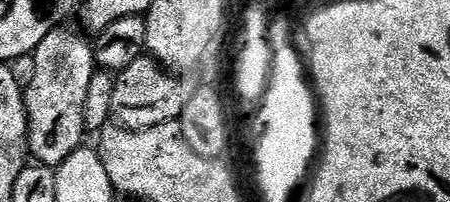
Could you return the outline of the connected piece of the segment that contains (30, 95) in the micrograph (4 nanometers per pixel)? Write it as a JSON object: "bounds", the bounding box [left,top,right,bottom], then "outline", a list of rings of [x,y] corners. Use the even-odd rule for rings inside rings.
{"bounds":[23,25,97,168],"outline":[[[66,25],[58,26],[36,48],[33,55],[35,67],[32,68],[32,78],[25,82],[23,103],[27,109],[27,149],[30,157],[38,165],[57,168],[64,160],[84,145],[85,138],[85,95],[89,92],[89,80],[97,73],[95,65],[95,47],[89,41],[88,35],[78,29],[67,30]]]}

